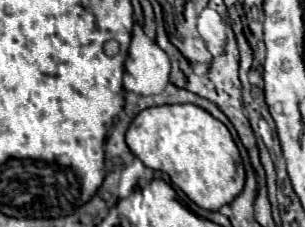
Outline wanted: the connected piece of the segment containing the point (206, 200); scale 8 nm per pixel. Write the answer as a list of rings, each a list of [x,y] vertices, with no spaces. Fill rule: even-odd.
[[[172,104],[142,110],[126,132],[126,144],[144,166],[166,172],[170,180],[204,210],[220,210],[244,188],[246,172],[230,130],[196,104]]]

